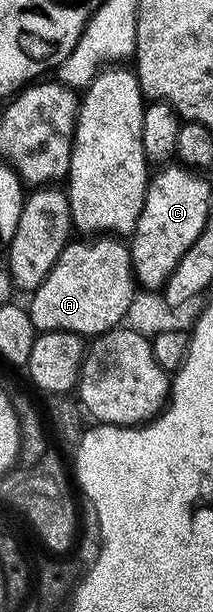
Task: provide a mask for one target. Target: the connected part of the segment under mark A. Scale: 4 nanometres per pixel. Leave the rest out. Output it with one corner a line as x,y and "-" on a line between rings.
82,237
79,243
67,243
65,250
59,253
51,272
29,296
28,310
35,332
71,331
83,337
93,337
103,335
123,322
135,294
136,280
129,246
118,237

